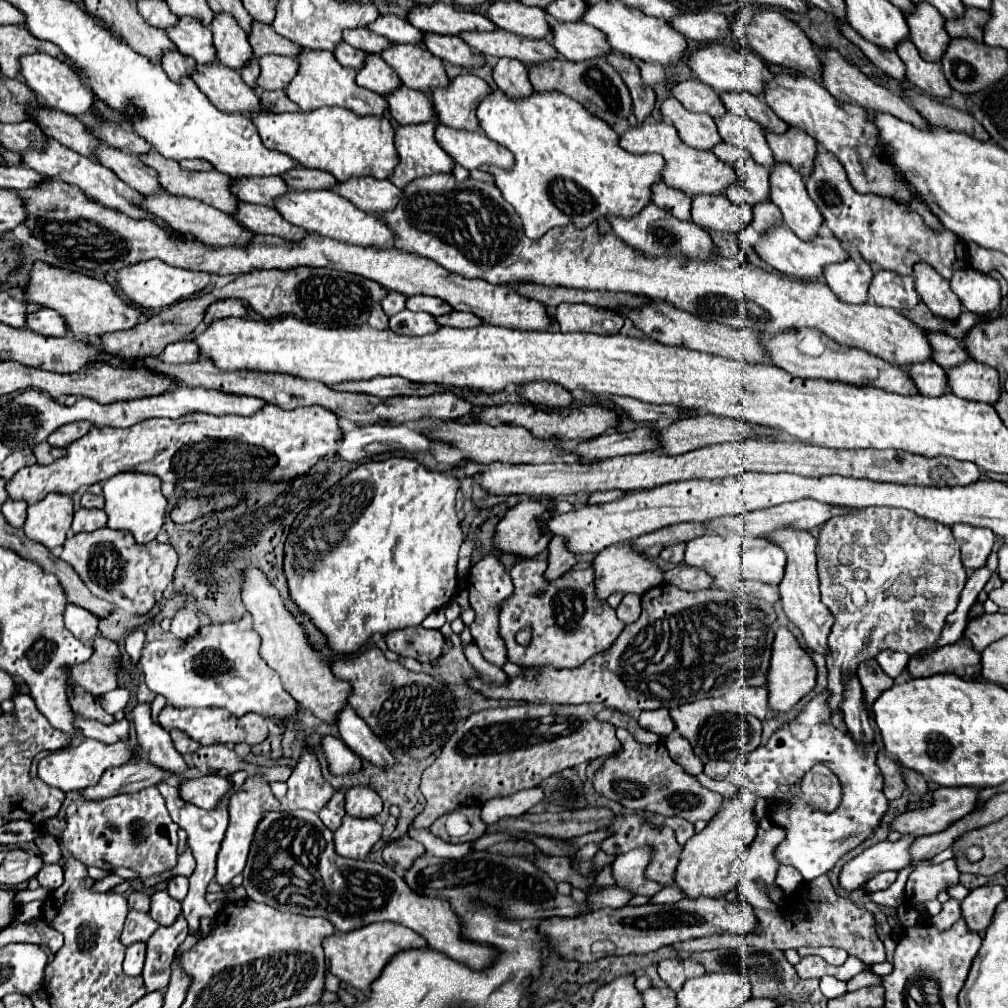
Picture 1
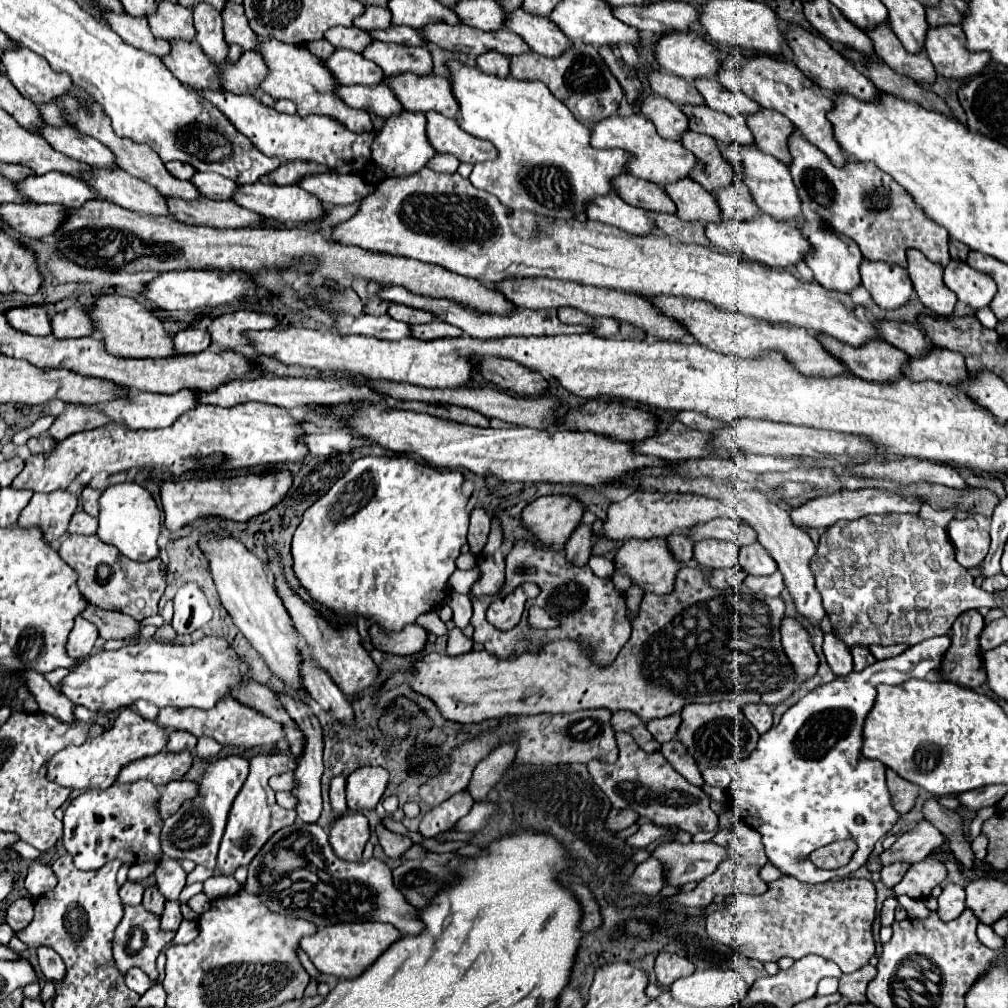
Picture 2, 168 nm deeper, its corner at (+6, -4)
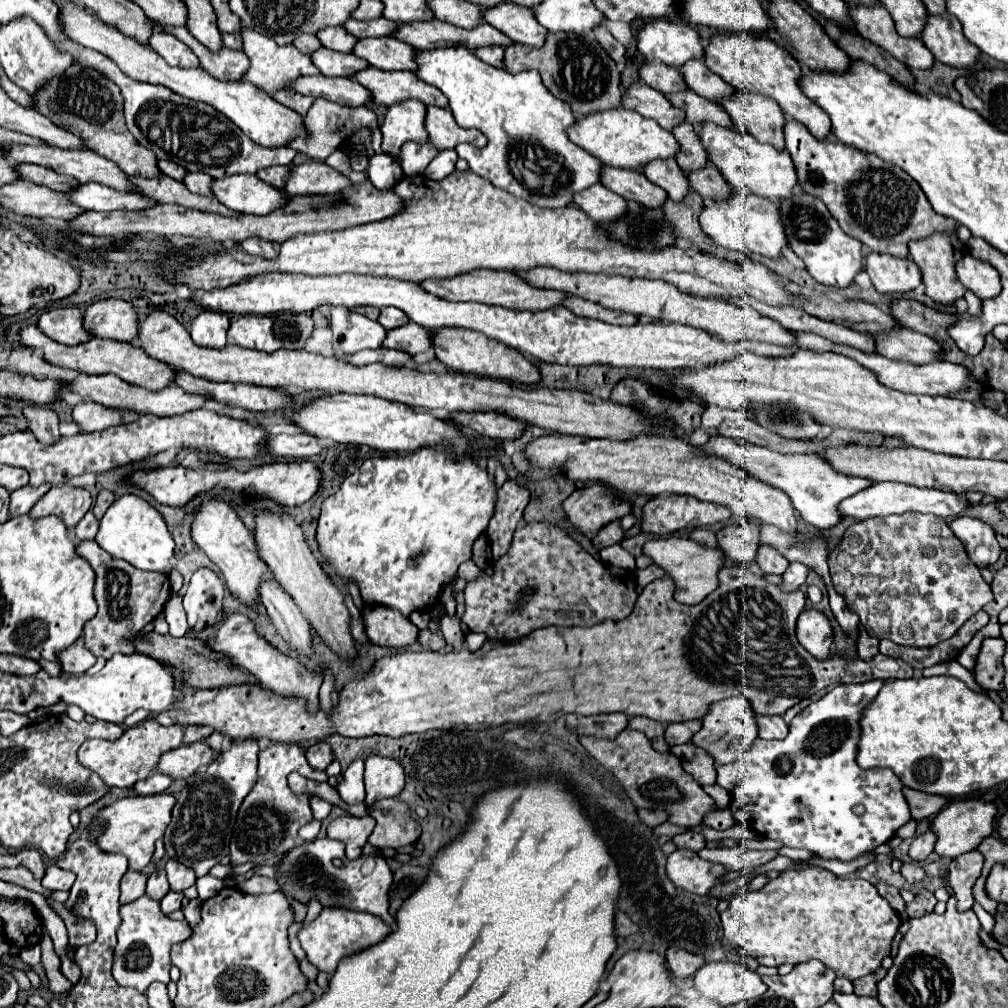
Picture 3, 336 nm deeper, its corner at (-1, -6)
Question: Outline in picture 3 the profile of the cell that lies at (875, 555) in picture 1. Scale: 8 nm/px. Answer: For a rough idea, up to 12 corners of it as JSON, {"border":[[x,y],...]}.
{"border":[[946,520],[856,522],[834,588],[880,640],[926,648],[994,598]]}

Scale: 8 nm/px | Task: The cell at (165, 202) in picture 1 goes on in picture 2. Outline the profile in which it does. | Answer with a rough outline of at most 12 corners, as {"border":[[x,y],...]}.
{"border":[[121,168],[83,178],[101,198],[137,214],[171,216],[167,196]]}

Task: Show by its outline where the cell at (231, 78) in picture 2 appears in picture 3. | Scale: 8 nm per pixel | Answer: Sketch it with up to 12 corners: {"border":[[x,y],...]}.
{"border":[[184,26],[162,28],[198,56],[200,68],[218,80],[240,80],[248,56],[226,46],[212,52]]}

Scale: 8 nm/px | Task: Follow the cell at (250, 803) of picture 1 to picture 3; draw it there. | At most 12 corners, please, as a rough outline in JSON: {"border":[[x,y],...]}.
{"border":[[298,744],[262,750],[258,782],[230,840],[232,864],[262,862],[298,846],[312,794],[290,772],[328,782]]}

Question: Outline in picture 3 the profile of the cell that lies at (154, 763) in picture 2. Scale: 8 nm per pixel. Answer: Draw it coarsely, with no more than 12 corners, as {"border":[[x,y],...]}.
{"border":[[206,742],[182,744],[160,758],[158,770],[188,778],[212,762]]}

